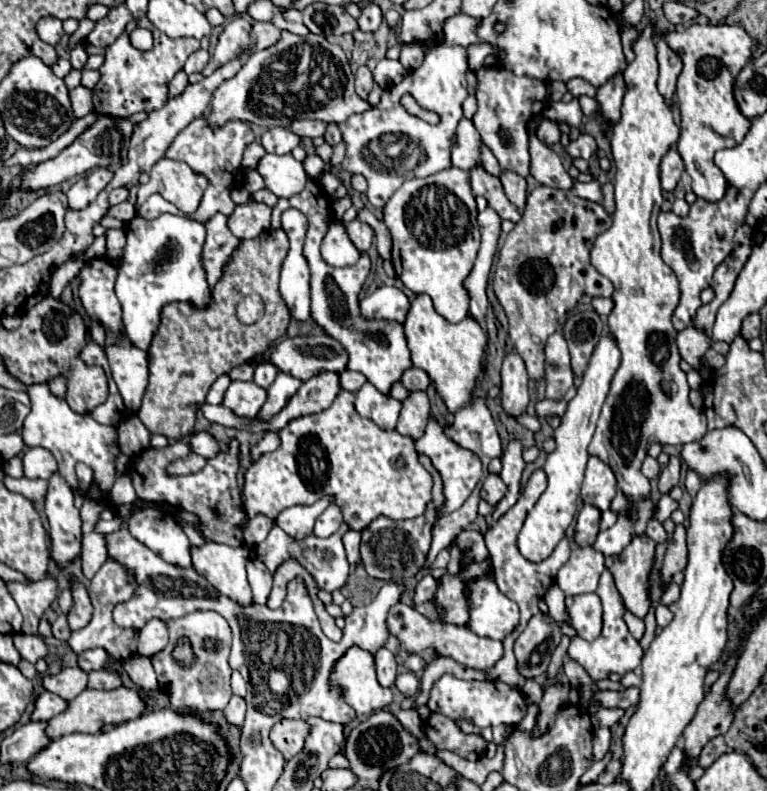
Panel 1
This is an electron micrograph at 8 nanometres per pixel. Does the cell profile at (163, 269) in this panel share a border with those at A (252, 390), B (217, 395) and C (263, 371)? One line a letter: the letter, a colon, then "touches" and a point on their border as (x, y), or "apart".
A: apart
B: apart
C: apart

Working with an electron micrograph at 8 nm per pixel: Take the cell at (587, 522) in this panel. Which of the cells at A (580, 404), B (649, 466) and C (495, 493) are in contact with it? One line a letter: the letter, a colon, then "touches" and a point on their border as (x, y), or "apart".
A: touches (575, 516)
B: apart
C: apart

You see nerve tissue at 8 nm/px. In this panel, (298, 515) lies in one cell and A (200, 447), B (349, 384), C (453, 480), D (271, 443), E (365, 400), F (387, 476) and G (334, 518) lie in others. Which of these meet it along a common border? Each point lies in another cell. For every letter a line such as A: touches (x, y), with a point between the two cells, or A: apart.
A: apart
B: apart
C: apart
D: apart
E: apart
F: touches (305, 504)
G: touches (319, 516)

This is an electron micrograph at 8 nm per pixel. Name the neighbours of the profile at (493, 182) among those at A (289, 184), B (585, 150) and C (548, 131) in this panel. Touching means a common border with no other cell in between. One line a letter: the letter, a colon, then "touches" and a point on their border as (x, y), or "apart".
A: apart
B: apart
C: apart

